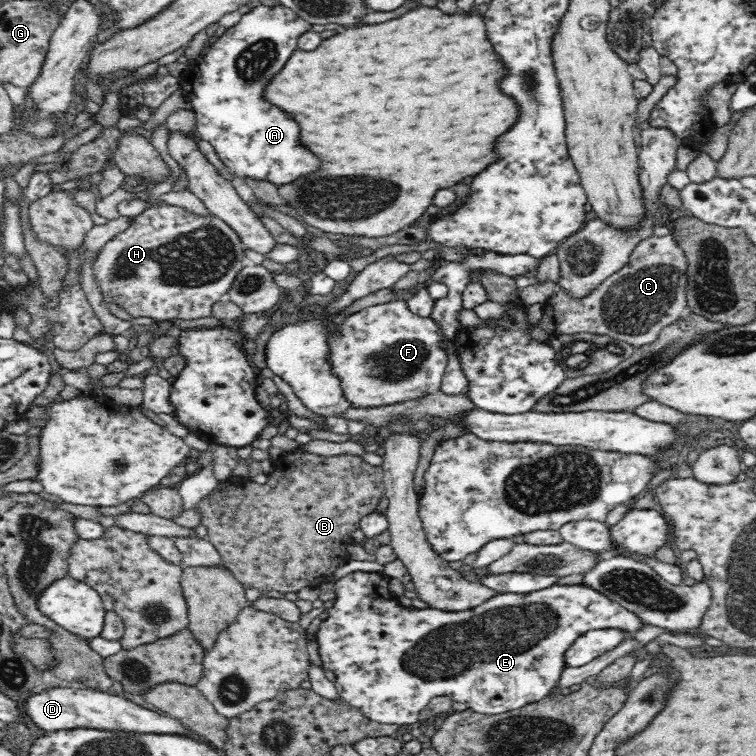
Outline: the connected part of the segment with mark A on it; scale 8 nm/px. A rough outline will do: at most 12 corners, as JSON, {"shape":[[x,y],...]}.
{"shape":[[251,6],[179,78],[239,178],[318,166],[264,85],[308,21]]}

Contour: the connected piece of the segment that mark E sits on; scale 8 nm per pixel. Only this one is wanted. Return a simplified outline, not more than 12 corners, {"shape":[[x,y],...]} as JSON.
{"shape":[[334,579],[314,636],[355,710],[412,725],[554,690],[578,635],[637,614],[581,583],[405,607]]}

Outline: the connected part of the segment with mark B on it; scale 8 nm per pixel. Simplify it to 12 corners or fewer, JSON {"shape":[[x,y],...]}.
{"shape":[[281,453],[193,508],[245,590],[334,579],[385,492],[352,454]]}

